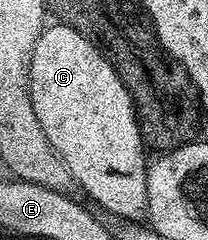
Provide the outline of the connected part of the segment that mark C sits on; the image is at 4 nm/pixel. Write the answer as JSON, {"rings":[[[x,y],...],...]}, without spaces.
{"rings":[[[63,23],[55,24],[49,24],[44,29],[34,47],[32,66],[29,69],[29,97],[32,100],[33,117],[41,125],[46,139],[67,163],[79,188],[84,188],[94,200],[101,201],[108,209],[115,205],[124,209],[125,218],[139,218],[148,203],[150,165],[147,160],[144,162],[146,142],[140,134],[136,106],[107,56],[78,30]]]}

